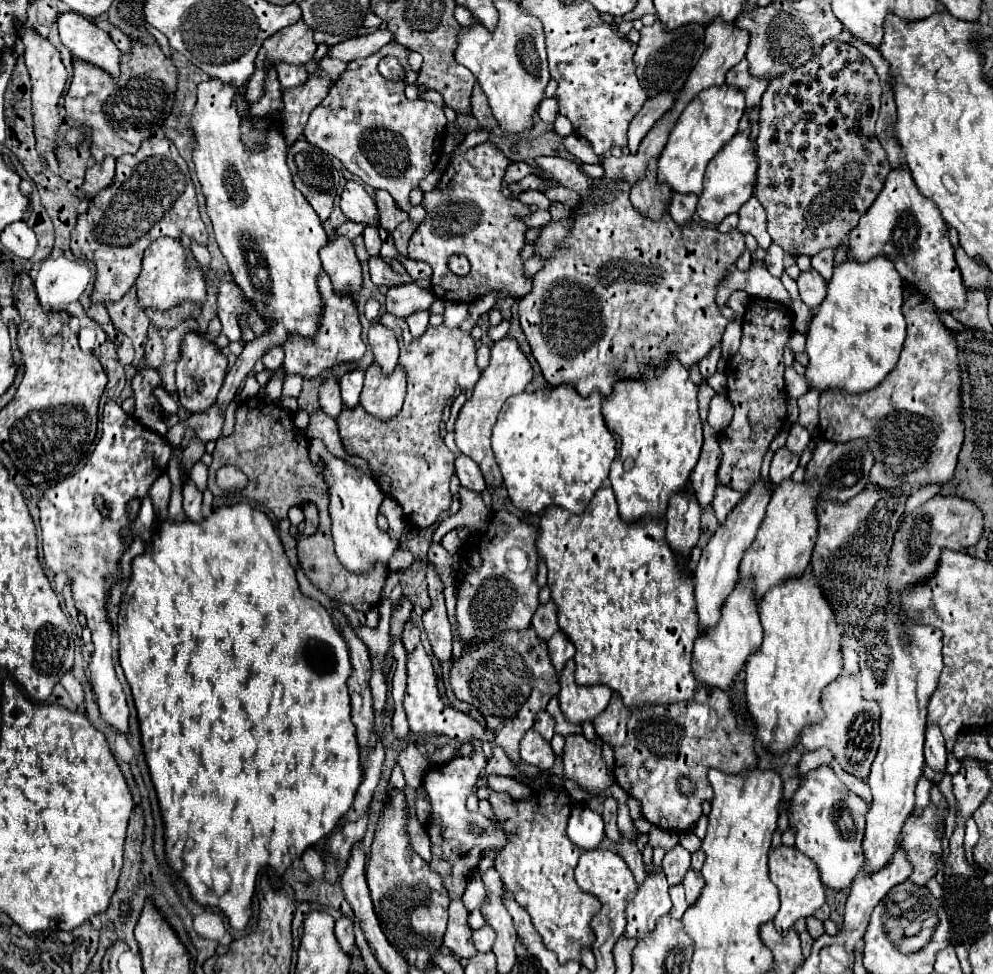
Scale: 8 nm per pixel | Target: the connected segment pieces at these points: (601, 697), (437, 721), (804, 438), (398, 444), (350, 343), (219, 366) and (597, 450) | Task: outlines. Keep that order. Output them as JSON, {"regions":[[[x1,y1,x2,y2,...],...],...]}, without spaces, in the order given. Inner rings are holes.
{"regions":[[[570,659,560,673,560,709,572,723,592,721,602,713,612,697,612,689,606,685,580,687,574,683,574,661]],[[418,645,414,651,408,653,406,671,408,671,408,679,406,679,406,693,404,693,404,709,406,709,406,715,408,715,410,731,414,735,438,733,438,735,458,739,460,743,466,743,466,741,482,741,482,743,488,741,488,743,492,743,494,741,494,733,490,733,488,727,480,725,470,715,464,715,464,713,444,705,444,701,440,699,438,687,436,687,436,675,434,675,432,661,426,655,422,645]],[[796,421,796,423,792,425,792,429,790,429,790,437,788,437,786,447,790,447,790,451,794,451,794,453,800,455,800,453,806,449,808,441,810,441,810,433]],[[384,313,380,323,396,333,400,365,408,371,404,407,388,421,368,415,362,405,356,405,354,409,342,407,336,423,344,451,352,457,362,457,368,463,372,479,380,485,384,495,392,497,402,507,410,525,426,529,452,505,450,477,454,473,454,453,444,445,440,421,450,397,456,391,470,391,480,379,480,369,476,367,476,343,470,333,448,329,446,325,430,325,420,339,414,339,408,331,406,319,398,319,390,313]],[[322,269,322,275,318,275,318,289,322,291,322,303,326,303,322,323,318,323,318,335,314,335,314,337,290,335,290,339,284,343,284,351,286,351,284,369,286,369,286,373,296,373,306,379,318,377,318,375,330,371,338,363,358,361,366,351,366,345,360,339,362,325,360,325,358,309,356,309,352,295,334,291,330,277,326,275,324,269]],[[196,331,186,333,180,343,180,361,176,367,176,389,180,405,190,413,202,413,210,409,222,387,222,379,226,377,226,367,228,359,212,341,208,341,204,335]],[[552,387,532,393,524,391,510,397,494,425,492,449,512,505,528,513,540,513,550,505,558,505,580,515,594,497,594,491,608,479,610,463,616,457,616,441,602,417,602,395,594,393,590,397,582,397,574,387]]]}

